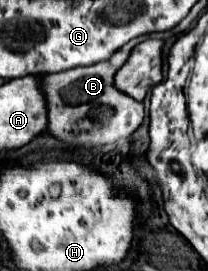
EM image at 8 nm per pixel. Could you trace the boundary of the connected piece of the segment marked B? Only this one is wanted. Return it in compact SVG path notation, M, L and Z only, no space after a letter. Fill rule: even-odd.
M132 40L120 48L110 60L102 64L82 66L82 68L70 68L66 72L50 74L44 80L44 92L48 98L48 132L60 138L68 144L114 144L118 140L130 138L144 120L144 104L126 96L124 92L118 92L114 88L114 72L122 68L126 58L130 56L134 44ZM112 112L110 118L104 114Z

